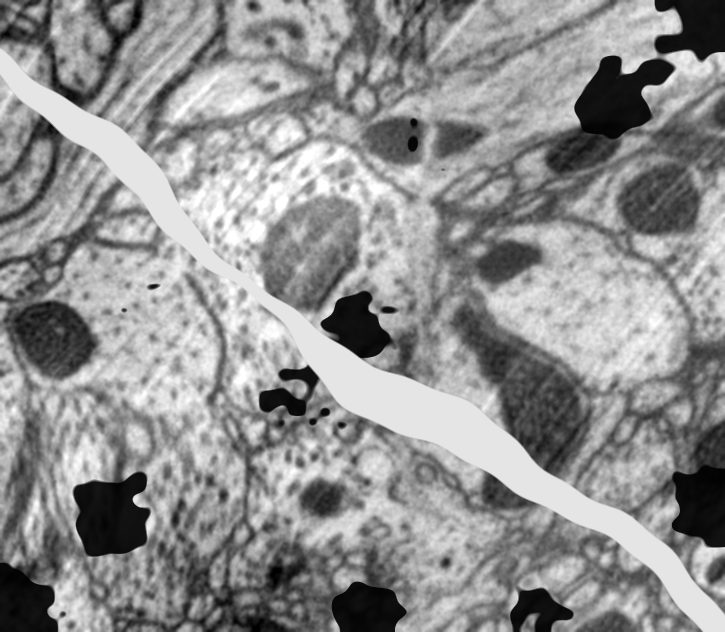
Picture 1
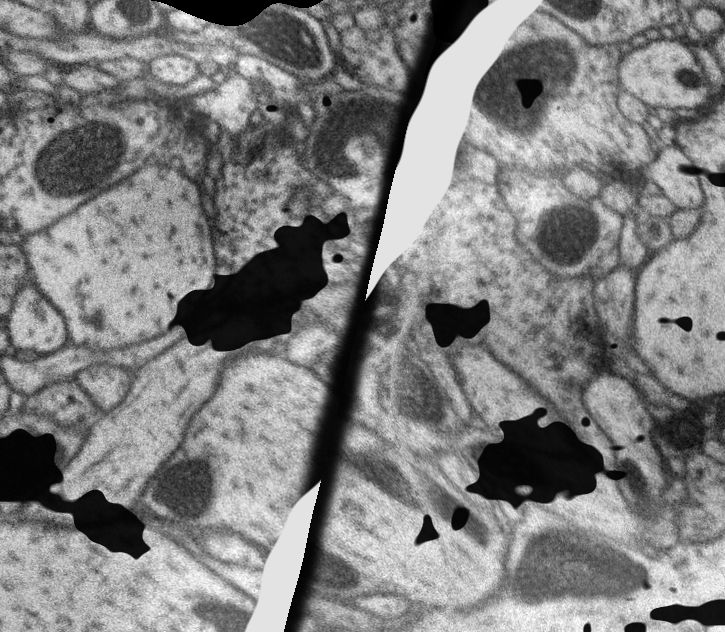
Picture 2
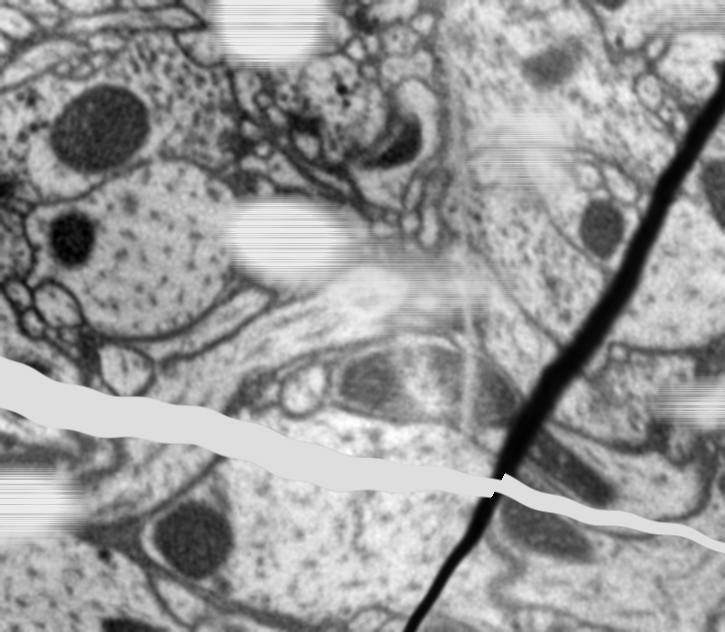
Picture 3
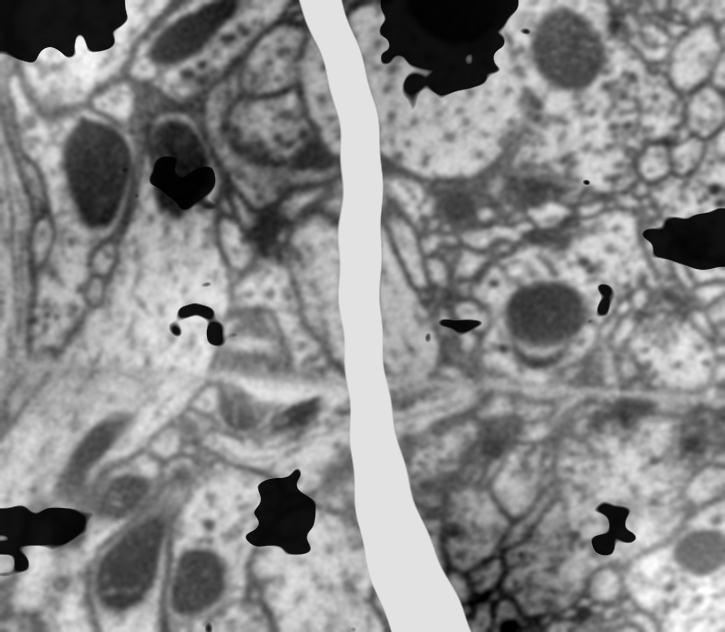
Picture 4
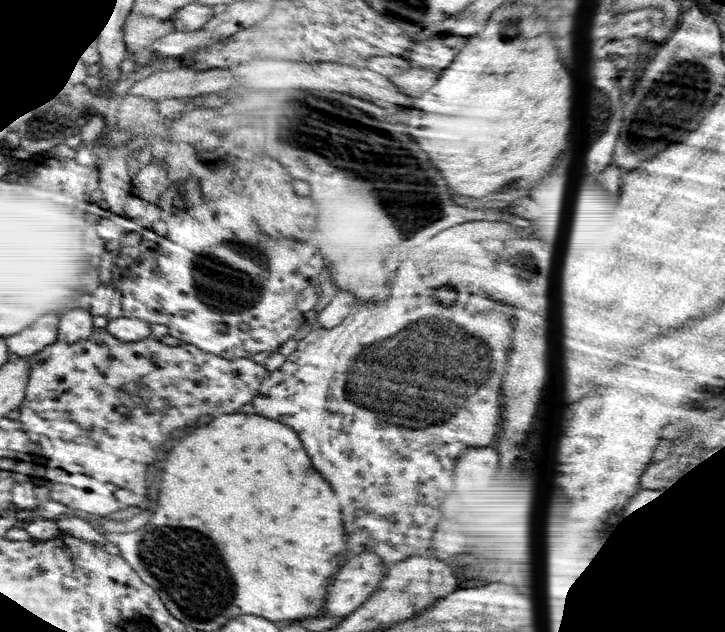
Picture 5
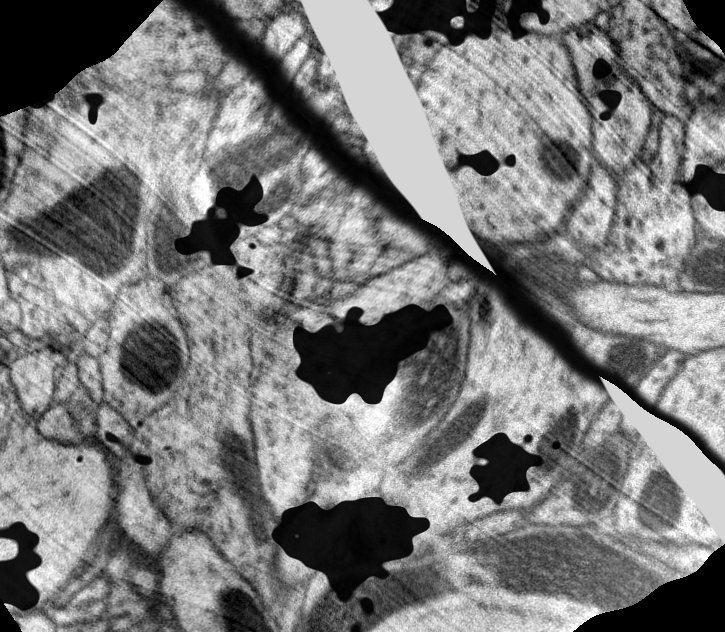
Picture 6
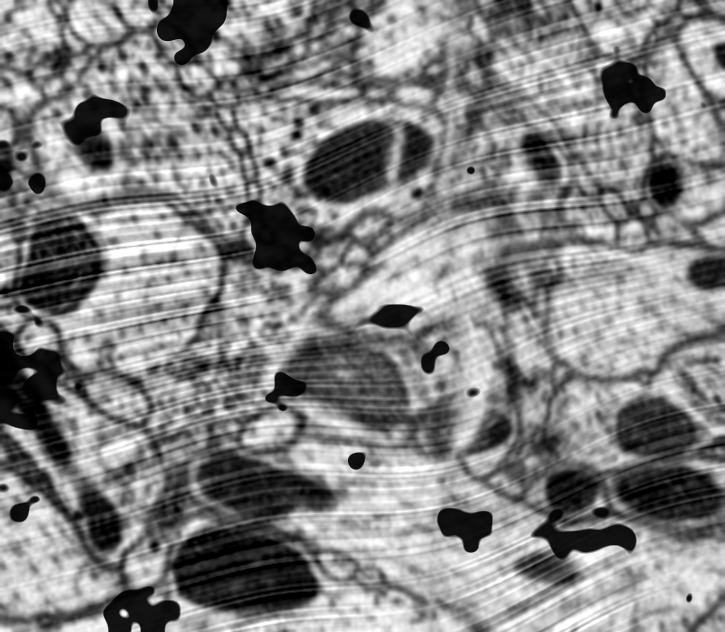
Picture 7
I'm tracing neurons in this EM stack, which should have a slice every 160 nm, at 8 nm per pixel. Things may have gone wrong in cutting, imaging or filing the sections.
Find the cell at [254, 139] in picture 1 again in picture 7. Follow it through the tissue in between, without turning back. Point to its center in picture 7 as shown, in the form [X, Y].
[268, 431]

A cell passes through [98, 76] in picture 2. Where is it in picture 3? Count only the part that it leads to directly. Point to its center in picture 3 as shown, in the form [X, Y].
[33, 60]

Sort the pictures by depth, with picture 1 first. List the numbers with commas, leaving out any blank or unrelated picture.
1, 5, 7, 4, 3, 2, 6

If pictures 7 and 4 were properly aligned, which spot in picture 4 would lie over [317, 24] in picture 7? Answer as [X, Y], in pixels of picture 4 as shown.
[705, 289]

